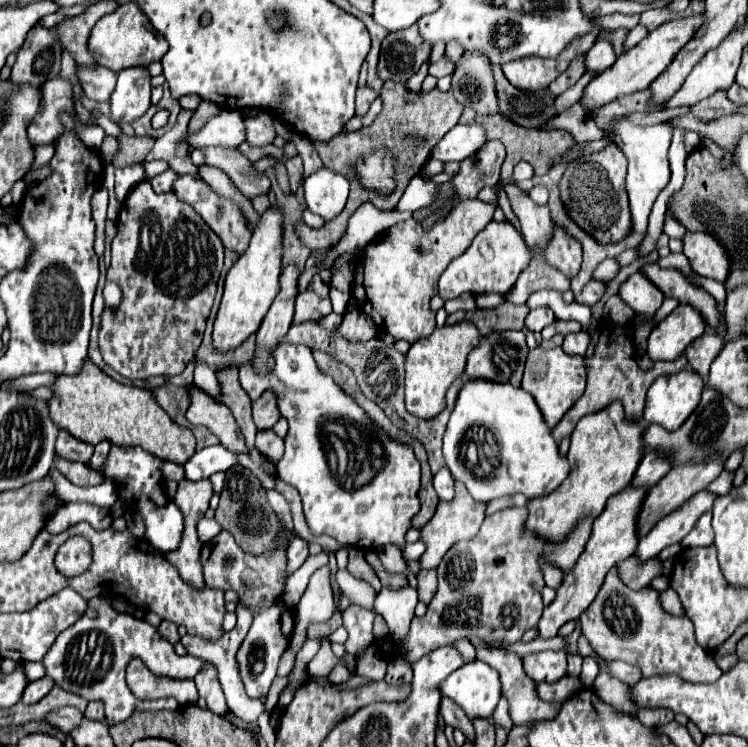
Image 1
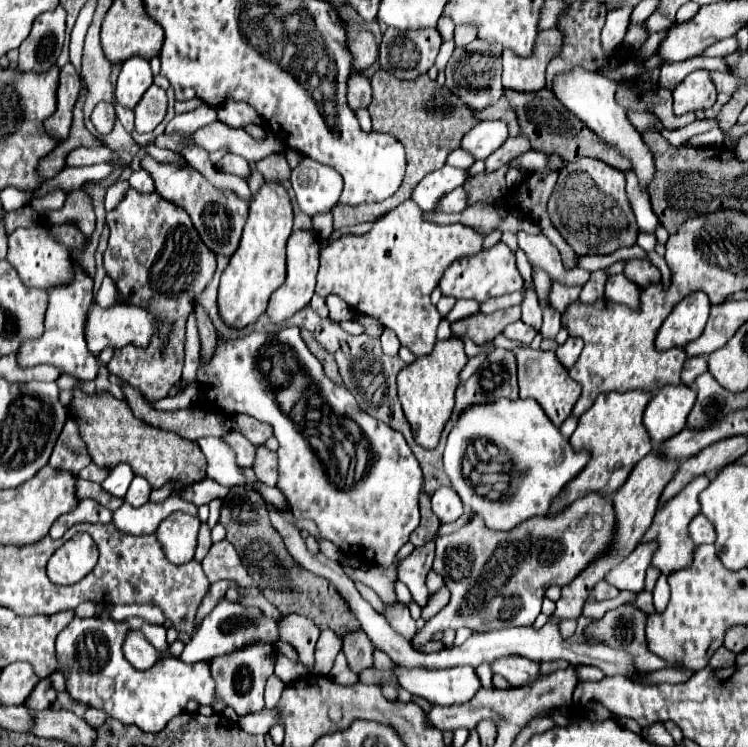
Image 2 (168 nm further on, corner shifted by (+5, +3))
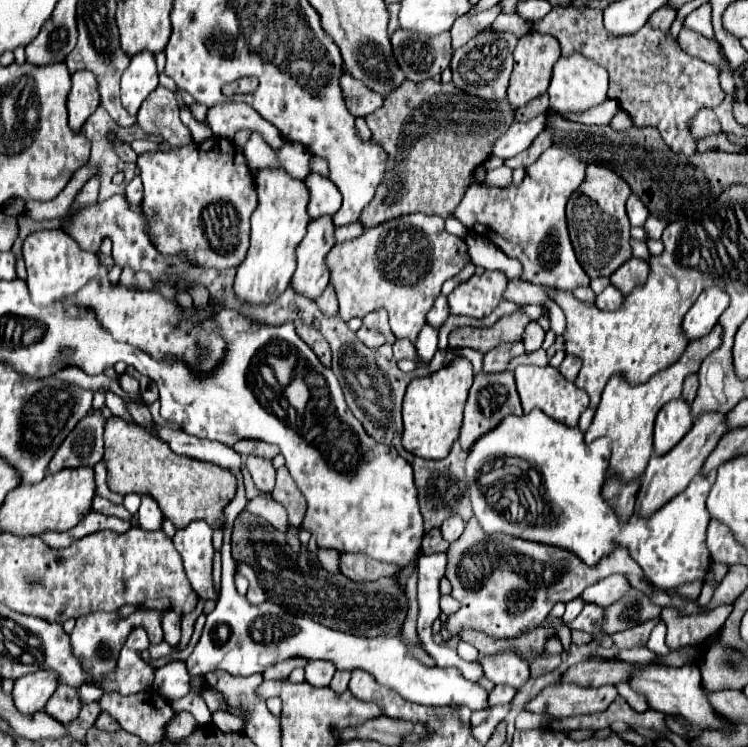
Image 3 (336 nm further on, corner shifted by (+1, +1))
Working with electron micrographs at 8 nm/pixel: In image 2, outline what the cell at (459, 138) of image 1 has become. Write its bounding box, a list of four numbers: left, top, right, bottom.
[462,121,508,159]

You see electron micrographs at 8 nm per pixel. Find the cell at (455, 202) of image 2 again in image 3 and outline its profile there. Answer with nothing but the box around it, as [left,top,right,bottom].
[454,147,590,291]

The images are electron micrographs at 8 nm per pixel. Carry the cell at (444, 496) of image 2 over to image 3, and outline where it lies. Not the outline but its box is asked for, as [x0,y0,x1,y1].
[440,513,466,541]

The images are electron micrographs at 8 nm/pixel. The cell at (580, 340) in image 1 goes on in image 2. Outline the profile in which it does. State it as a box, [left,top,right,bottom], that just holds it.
[556,337,584,369]

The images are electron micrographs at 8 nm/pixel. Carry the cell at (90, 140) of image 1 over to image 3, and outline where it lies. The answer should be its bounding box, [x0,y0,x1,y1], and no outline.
[68,71,100,131]

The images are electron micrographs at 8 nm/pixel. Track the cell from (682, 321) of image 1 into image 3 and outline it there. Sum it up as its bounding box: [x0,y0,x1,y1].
[682,287,728,341]

